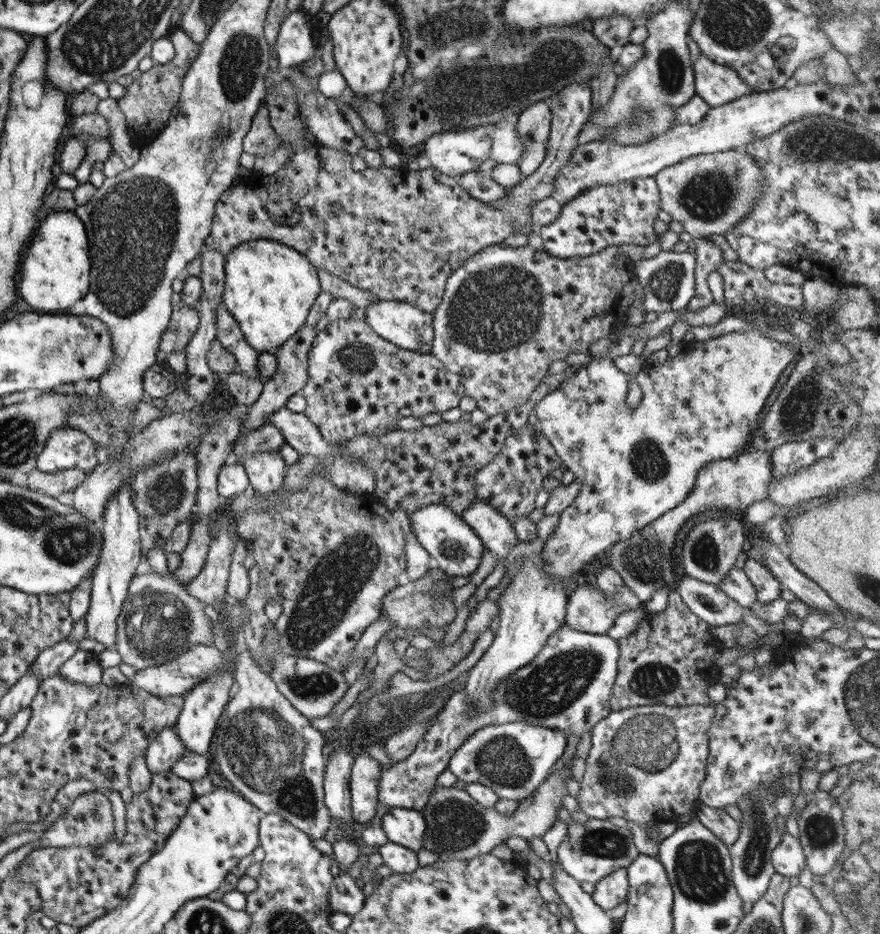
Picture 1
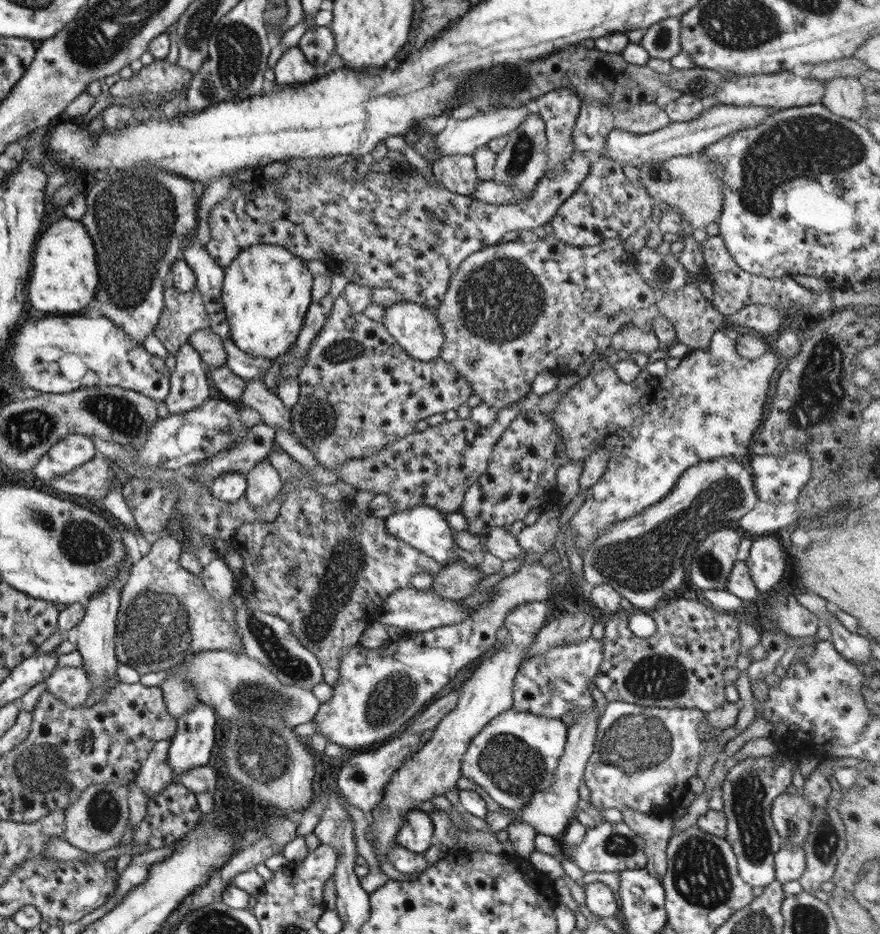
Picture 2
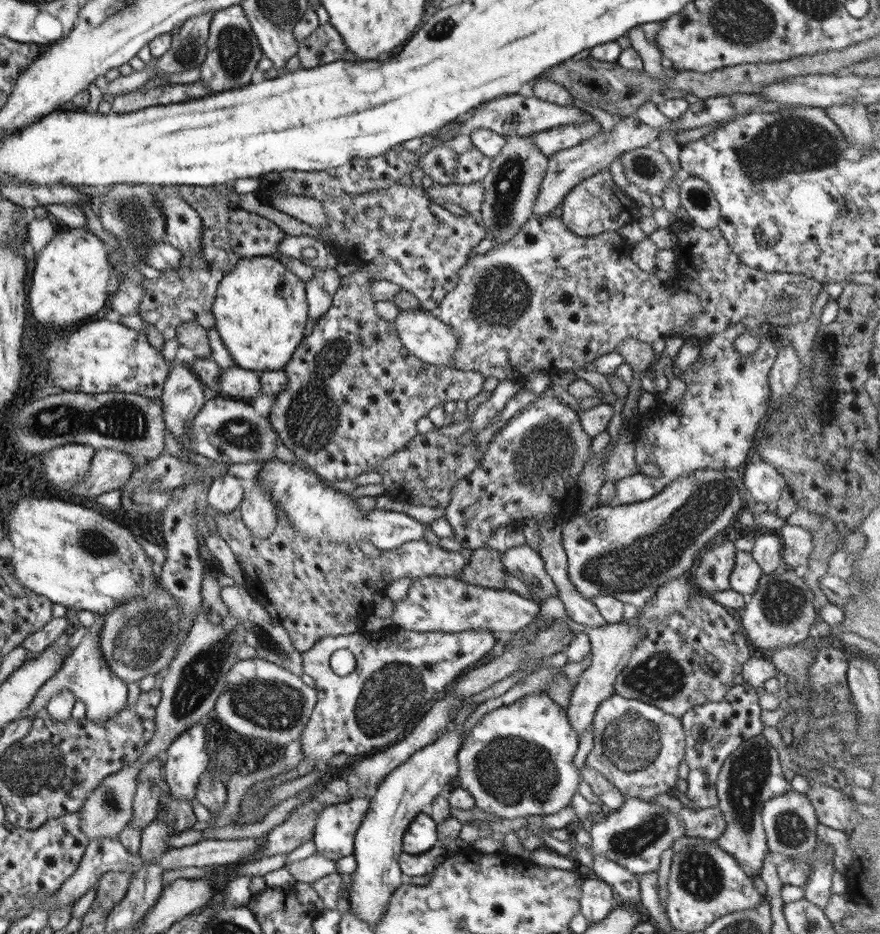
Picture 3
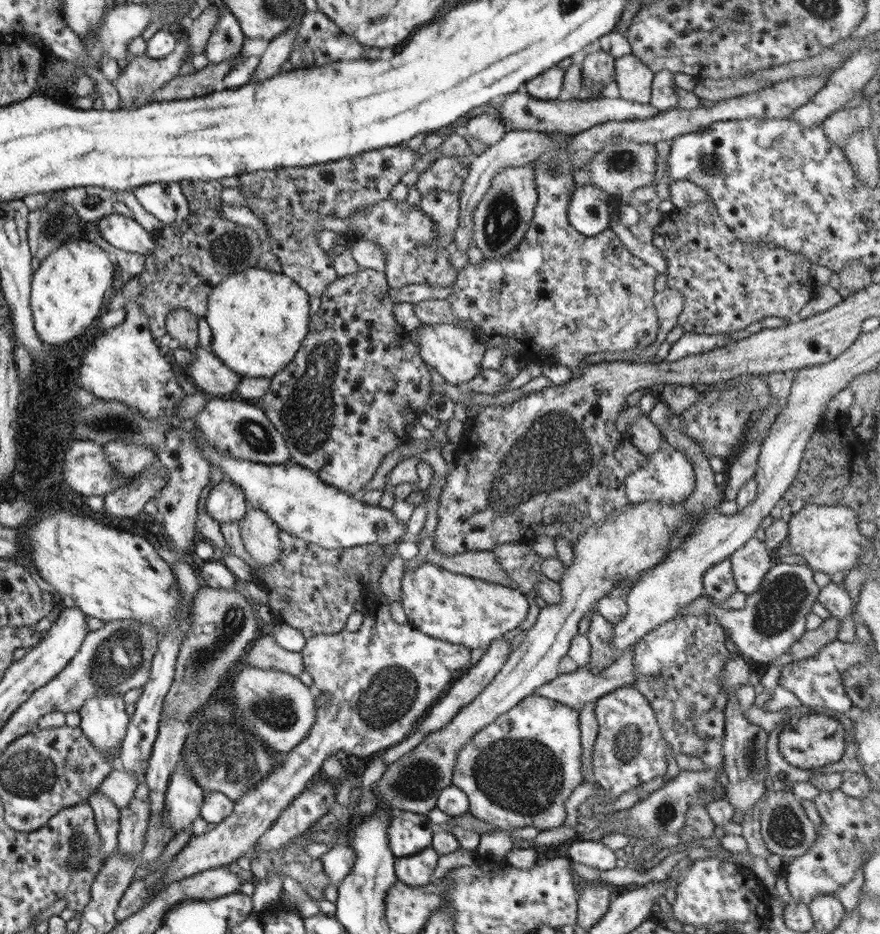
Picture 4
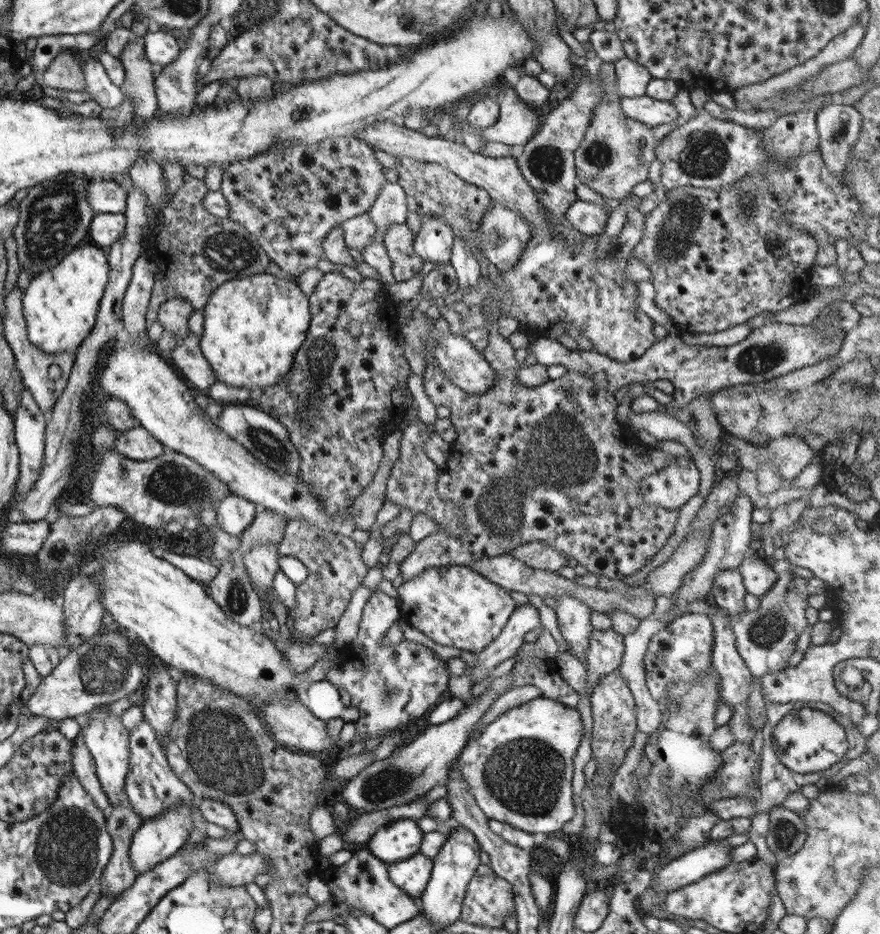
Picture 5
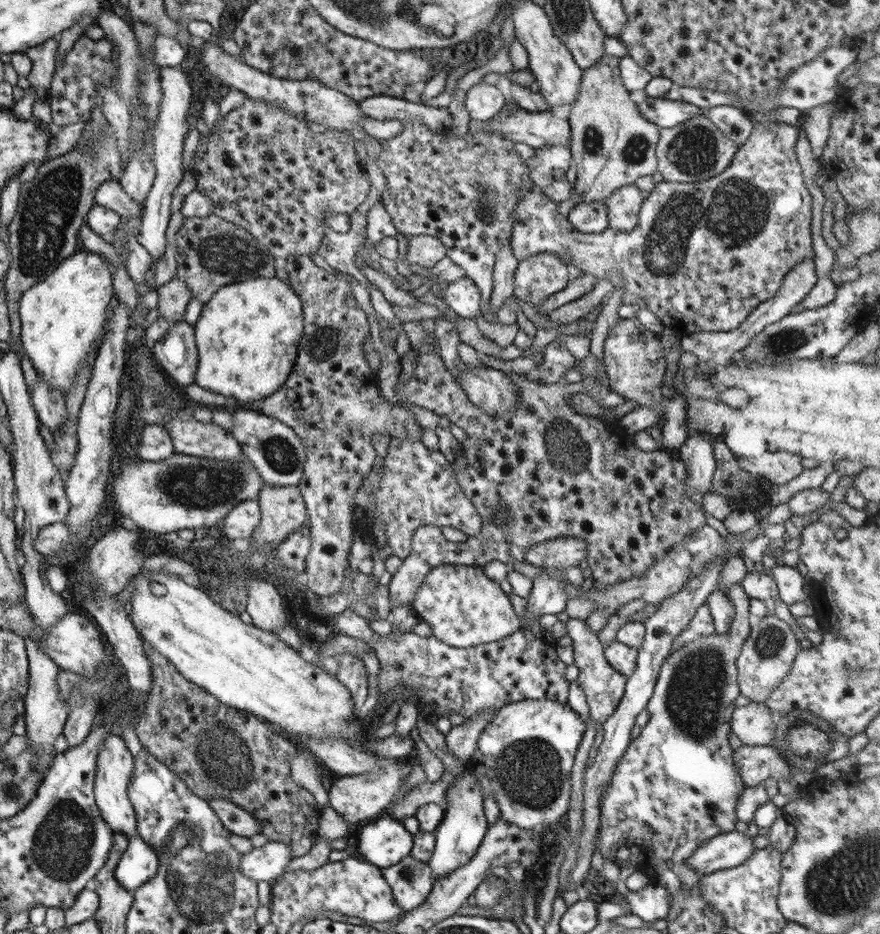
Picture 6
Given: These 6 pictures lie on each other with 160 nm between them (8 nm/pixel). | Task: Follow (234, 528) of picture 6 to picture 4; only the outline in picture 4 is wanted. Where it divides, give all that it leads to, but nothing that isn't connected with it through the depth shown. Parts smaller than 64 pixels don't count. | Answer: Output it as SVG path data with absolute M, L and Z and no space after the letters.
M225 479L211 490L207 490L207 498L203 502L203 508L204 512L219 524L238 524L245 515L245 502L241 489Z

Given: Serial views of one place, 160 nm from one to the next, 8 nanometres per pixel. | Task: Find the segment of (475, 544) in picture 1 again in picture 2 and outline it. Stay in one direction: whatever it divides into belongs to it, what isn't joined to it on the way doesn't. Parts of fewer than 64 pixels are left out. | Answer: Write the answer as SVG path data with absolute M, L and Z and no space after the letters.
M427 506L411 507L401 512L392 512L390 516L385 518L385 529L389 535L405 542L409 547L417 549L427 558L431 558L440 562L443 566L461 559L453 555L451 548L459 547L455 544L453 536L455 531L445 522L445 517L439 510Z

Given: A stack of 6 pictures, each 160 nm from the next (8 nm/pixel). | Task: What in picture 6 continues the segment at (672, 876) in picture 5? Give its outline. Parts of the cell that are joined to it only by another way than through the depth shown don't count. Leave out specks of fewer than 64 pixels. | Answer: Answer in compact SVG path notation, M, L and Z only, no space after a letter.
M734 830L718 834L693 851L686 867L707 875L719 869L737 866L754 851L752 839Z

